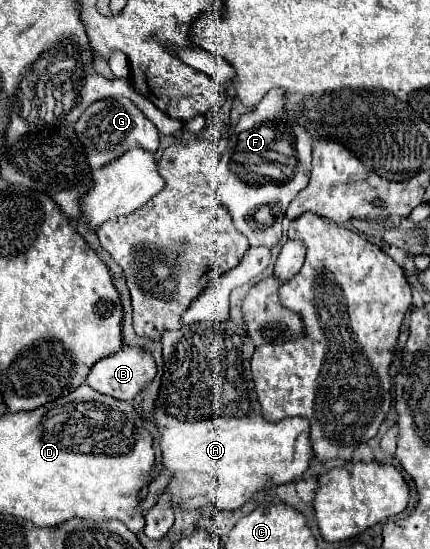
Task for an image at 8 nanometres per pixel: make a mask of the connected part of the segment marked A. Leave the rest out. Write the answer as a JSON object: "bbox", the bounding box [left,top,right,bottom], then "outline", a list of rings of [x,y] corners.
{"bbox":[154,318,314,510],"outline":[[[230,318],[226,322],[196,322],[178,330],[166,330],[162,336],[166,370],[156,400],[154,422],[160,428],[164,466],[172,472],[168,490],[172,494],[174,506],[204,508],[212,504],[216,508],[236,510],[258,490],[292,482],[310,466],[310,460],[314,456],[310,442],[310,420],[294,416],[270,422],[260,414],[260,404],[250,370],[254,352],[252,340],[248,338],[250,336],[246,326]]]}

